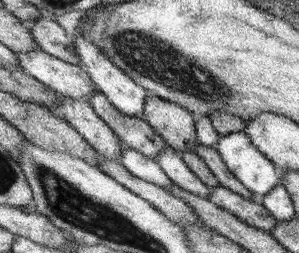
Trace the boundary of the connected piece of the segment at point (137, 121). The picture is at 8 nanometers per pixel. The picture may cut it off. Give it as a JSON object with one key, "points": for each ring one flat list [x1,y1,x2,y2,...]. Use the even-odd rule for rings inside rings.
{"points":[[97,91,88,99,96,115,112,128,112,131,130,148,155,159,167,148,167,143,153,131,153,127,144,119,126,115,108,101,108,98]]}

